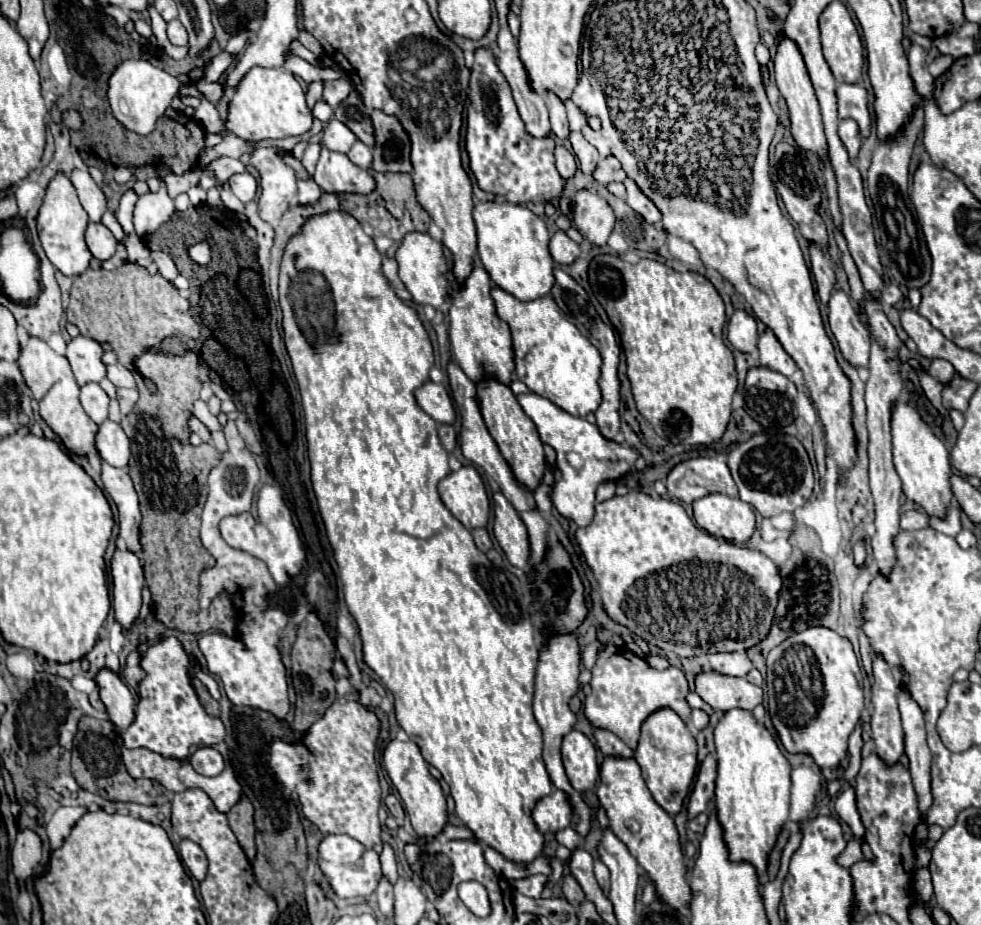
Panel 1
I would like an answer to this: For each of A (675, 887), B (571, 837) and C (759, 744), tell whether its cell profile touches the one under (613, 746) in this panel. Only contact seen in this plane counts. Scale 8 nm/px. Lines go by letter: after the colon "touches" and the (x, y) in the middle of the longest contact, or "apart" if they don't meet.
A: touches (619, 756)
B: apart
C: apart

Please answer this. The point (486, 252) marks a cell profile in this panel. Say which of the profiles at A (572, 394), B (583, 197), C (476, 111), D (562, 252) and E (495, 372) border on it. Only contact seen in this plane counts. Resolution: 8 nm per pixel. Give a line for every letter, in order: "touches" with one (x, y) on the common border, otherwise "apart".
A: touches (517, 297)
B: apart
C: touches (512, 203)
D: touches (549, 251)
E: touches (486, 272)

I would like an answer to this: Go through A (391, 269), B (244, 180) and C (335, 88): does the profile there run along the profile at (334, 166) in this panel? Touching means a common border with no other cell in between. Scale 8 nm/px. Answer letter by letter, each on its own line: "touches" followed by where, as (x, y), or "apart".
A: apart
B: apart
C: apart

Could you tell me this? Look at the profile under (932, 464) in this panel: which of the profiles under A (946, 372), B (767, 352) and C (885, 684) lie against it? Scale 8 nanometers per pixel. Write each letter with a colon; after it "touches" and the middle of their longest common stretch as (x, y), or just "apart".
A: apart
B: apart
C: apart

